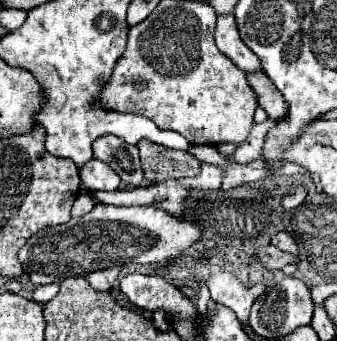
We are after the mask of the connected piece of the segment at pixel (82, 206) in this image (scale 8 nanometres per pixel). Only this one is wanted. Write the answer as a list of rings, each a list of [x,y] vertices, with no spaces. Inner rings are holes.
[[[78,195],[76,197],[76,201],[74,201],[74,205],[72,205],[72,217],[82,217],[82,215],[86,215],[92,207],[96,205],[96,201],[90,197],[90,195]]]

